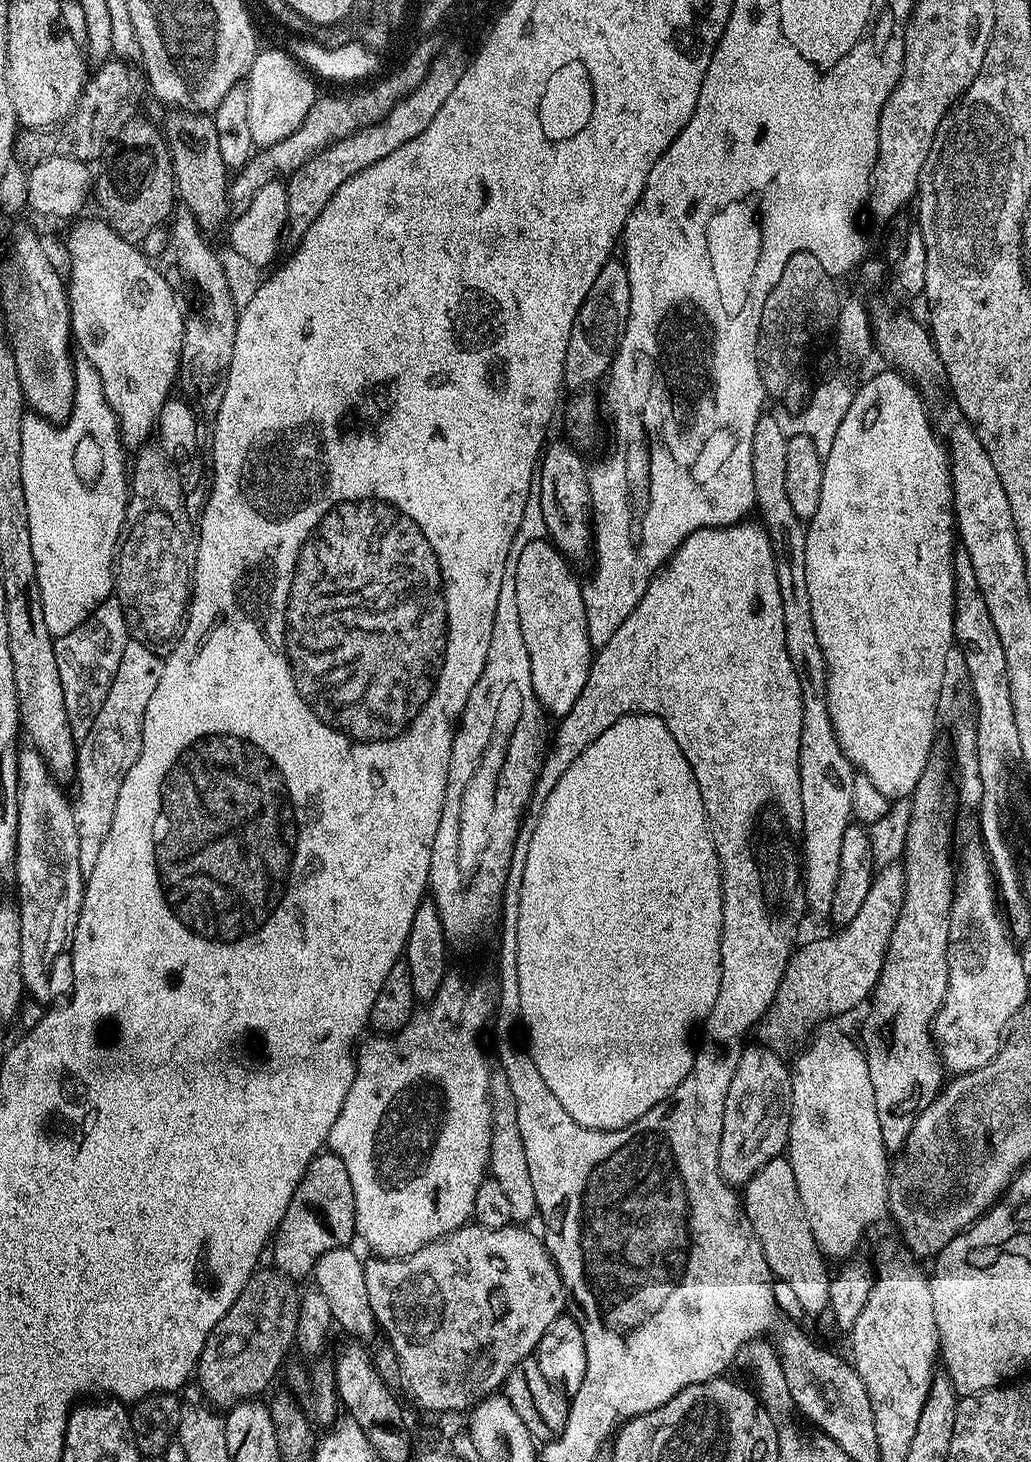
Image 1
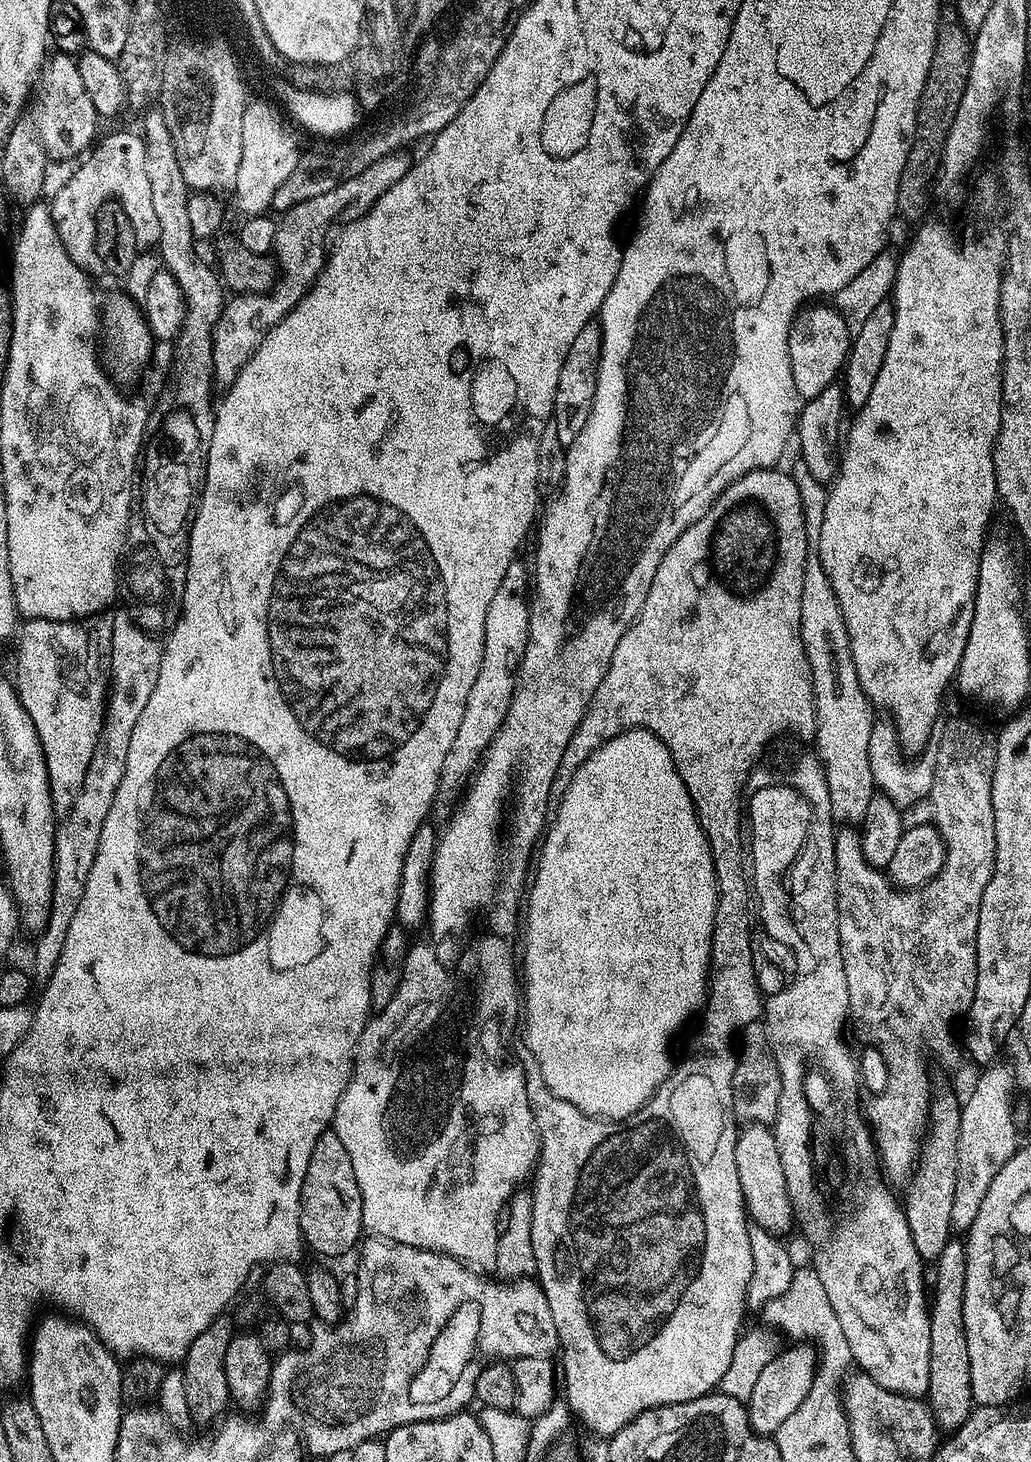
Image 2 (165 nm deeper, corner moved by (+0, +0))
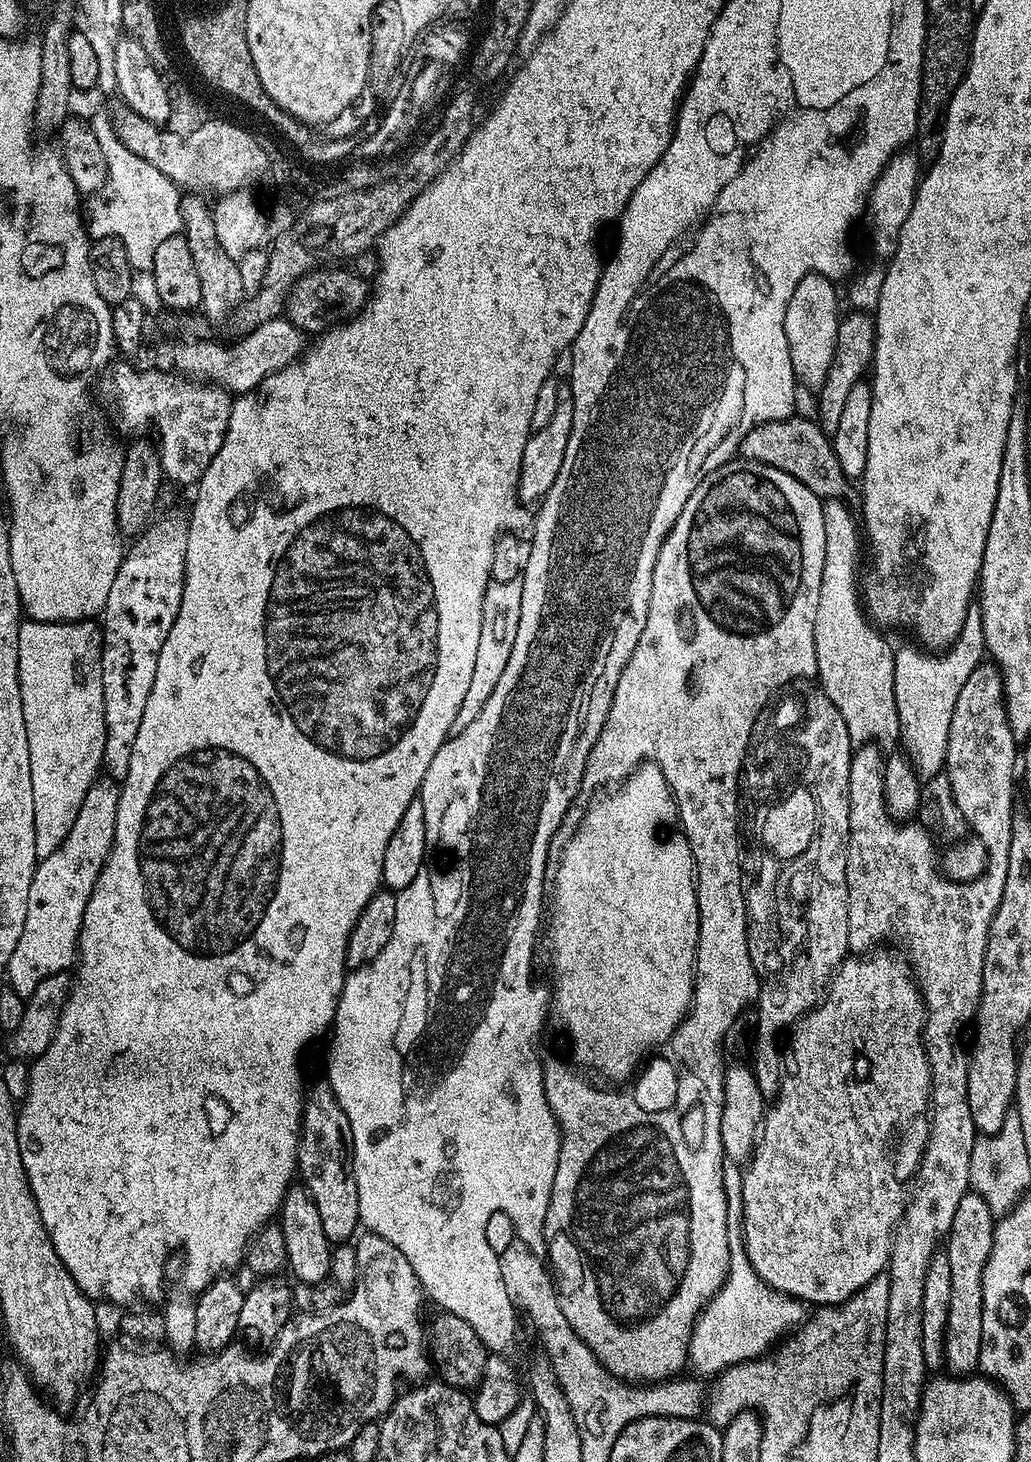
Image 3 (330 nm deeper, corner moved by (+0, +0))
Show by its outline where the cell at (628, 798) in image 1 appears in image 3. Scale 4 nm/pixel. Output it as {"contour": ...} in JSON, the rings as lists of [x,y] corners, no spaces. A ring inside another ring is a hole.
{"contour":[[[651,762],[641,764],[635,772],[629,774],[627,780],[619,786],[613,787],[604,795],[589,804],[587,812],[584,813],[583,822],[580,823],[576,833],[558,856],[560,865],[556,868],[556,893],[553,896],[551,893],[550,896],[552,976],[556,979],[554,1008],[556,1004],[565,1026],[568,1027],[568,1036],[572,1039],[572,1052],[576,1055],[577,1060],[575,1063],[577,1065],[585,1064],[585,1066],[580,1065],[585,1069],[597,1068],[598,1071],[605,1072],[612,1080],[626,1079],[625,1081],[627,1081],[641,1067],[645,1057],[672,1035],[672,1031],[680,1025],[680,1021],[684,1019],[692,1003],[692,986],[696,982],[698,926],[700,925],[698,894],[696,893],[697,866],[690,850],[690,842],[684,836],[682,821],[676,813],[676,797],[673,796],[670,786],[657,764]]]}

